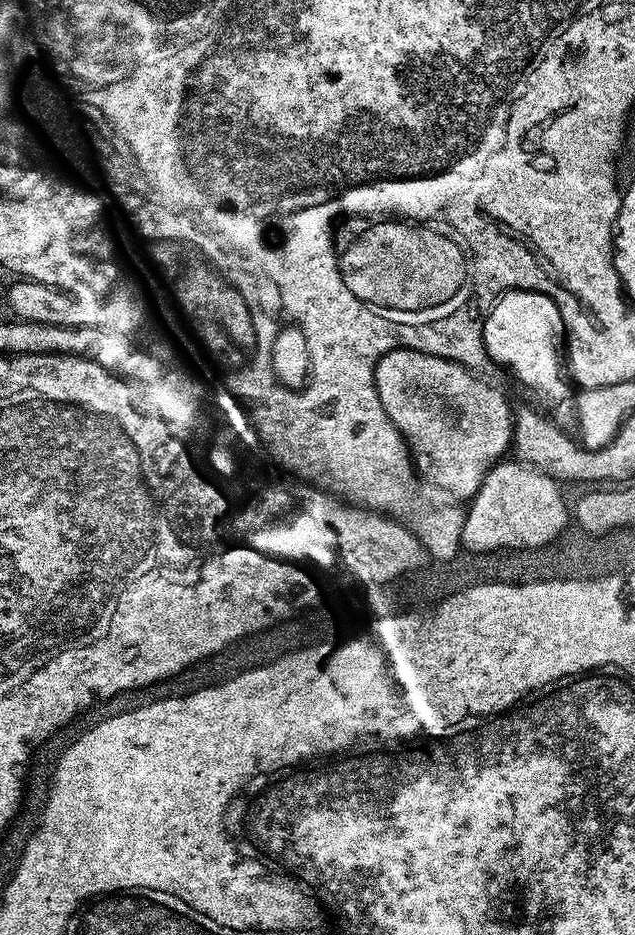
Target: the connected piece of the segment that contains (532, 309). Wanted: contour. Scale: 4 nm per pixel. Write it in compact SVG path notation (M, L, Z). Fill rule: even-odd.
M524 288L504 290L496 305L482 320L482 343L489 361L501 364L516 375L524 388L536 395L544 408L560 408L568 400L568 384L560 373L562 361L561 317L558 306L541 292L527 292Z

